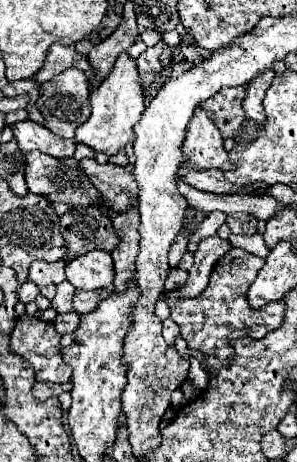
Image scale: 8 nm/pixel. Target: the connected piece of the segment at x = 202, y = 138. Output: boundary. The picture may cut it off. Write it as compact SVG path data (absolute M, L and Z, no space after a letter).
M196 108L188 128L186 138L182 142L182 152L188 156L188 164L180 170L180 174L186 174L190 170L232 170L234 164L228 158L228 152L224 150L224 140L214 122Z

